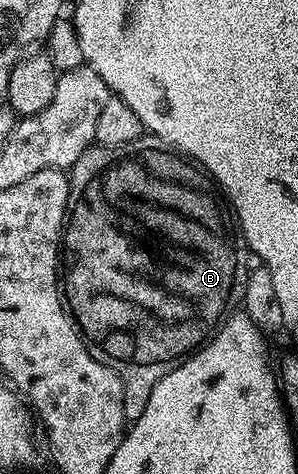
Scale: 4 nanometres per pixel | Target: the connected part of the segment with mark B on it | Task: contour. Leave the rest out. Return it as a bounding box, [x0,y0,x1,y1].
[61,135,249,422]

